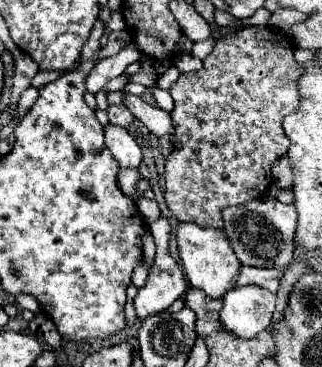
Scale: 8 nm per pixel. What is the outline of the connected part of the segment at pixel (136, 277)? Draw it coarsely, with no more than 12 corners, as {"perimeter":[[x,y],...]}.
{"perimeter":[[144,259],[134,269],[132,283],[134,287],[140,287],[146,283],[148,269]]}

